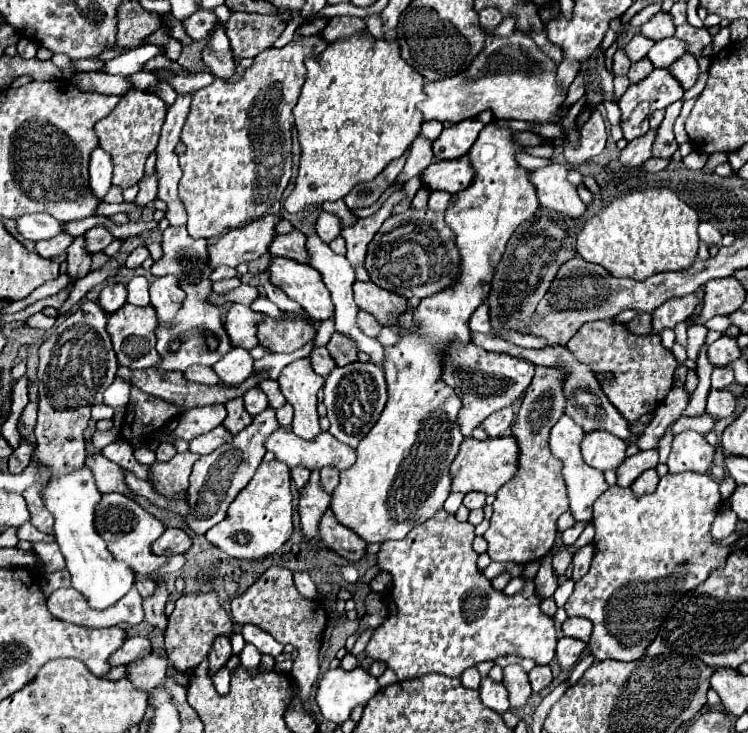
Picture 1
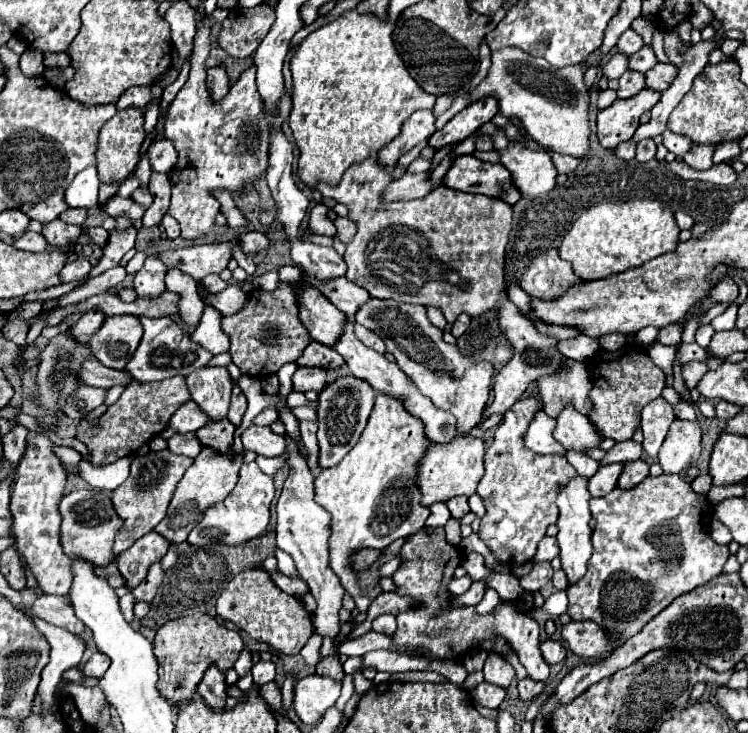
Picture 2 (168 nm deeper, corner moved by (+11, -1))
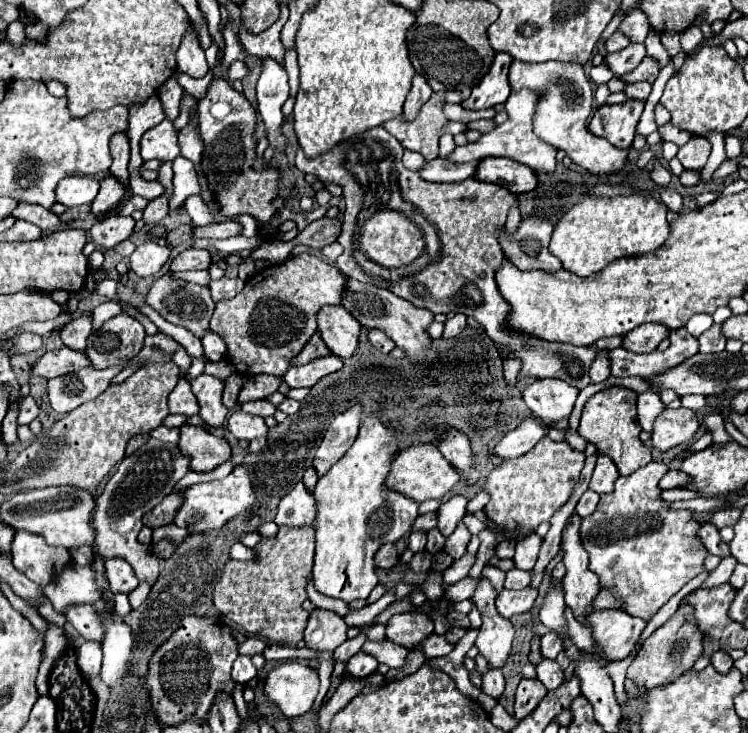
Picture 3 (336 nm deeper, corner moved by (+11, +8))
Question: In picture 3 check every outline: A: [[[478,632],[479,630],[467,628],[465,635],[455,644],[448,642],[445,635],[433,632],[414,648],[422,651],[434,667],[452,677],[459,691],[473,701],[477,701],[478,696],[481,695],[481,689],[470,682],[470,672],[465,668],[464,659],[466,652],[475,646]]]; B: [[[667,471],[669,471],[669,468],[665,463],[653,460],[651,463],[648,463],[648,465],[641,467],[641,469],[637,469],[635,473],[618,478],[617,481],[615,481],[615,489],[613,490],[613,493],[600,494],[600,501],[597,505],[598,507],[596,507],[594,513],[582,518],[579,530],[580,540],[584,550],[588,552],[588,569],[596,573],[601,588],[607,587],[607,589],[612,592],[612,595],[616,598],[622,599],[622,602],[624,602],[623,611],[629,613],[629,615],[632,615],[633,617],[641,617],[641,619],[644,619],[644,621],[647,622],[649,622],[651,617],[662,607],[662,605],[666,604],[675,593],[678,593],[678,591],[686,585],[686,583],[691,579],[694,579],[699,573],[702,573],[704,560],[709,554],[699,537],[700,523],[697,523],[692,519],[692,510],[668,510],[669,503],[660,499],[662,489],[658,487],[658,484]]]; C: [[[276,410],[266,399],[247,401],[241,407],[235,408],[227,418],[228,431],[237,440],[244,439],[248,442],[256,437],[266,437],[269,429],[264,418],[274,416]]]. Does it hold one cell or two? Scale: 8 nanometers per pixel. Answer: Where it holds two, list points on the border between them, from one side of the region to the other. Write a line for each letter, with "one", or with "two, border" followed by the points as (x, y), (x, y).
A: two, border (455, 644), (447, 654), (434, 657), (430, 661)
B: one
C: two, border (239, 407), (249, 414), (256, 414), (263, 418)

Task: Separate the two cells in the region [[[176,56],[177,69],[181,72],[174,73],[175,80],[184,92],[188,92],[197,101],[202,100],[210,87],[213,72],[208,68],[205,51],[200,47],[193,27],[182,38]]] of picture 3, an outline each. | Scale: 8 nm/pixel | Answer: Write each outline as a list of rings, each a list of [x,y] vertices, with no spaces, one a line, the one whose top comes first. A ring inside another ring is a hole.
[[[193,27],[189,28],[182,38],[176,56],[177,69],[194,79],[205,77],[209,71],[205,51],[200,47]]]
[[[209,69],[205,77],[201,77],[200,79],[194,79],[184,72],[175,72],[173,76],[177,83],[183,88],[184,92],[188,92],[188,94],[192,95],[197,101],[200,101],[206,92],[208,92],[207,89],[209,89],[209,84],[213,79],[213,72]]]

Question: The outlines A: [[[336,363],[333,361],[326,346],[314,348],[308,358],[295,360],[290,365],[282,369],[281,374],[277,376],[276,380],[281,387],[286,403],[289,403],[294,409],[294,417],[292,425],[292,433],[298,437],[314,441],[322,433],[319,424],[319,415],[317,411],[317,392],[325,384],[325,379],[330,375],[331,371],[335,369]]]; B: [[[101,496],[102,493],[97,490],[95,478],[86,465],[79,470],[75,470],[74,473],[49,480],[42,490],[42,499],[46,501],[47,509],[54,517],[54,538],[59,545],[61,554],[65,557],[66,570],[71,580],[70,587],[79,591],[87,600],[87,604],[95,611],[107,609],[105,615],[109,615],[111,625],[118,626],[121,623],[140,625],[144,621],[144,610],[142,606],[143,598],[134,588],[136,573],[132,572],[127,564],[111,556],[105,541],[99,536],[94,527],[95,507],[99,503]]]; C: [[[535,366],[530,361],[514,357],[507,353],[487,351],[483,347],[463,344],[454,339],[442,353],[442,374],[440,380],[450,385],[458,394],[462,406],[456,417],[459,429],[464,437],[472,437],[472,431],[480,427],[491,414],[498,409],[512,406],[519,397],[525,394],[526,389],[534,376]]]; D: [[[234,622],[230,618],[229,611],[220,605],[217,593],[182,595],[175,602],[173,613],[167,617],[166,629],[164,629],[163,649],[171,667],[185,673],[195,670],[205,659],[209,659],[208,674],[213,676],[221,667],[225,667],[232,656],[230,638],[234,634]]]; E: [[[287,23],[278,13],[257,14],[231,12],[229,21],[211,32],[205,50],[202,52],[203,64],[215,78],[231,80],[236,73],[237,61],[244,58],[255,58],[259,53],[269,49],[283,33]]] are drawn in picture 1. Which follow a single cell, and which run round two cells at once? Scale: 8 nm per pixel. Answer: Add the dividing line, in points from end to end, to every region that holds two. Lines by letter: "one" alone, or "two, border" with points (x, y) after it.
A: two, border (309, 357), (311, 369), (317, 375), (325, 378)
B: two, border (134, 588), (120, 599), (107, 609)
C: one
D: two, border (229, 638), (224, 635), (219, 636), (213, 642), (207, 655), (208, 657)
E: two, border (223, 25), (231, 52), (237, 60)

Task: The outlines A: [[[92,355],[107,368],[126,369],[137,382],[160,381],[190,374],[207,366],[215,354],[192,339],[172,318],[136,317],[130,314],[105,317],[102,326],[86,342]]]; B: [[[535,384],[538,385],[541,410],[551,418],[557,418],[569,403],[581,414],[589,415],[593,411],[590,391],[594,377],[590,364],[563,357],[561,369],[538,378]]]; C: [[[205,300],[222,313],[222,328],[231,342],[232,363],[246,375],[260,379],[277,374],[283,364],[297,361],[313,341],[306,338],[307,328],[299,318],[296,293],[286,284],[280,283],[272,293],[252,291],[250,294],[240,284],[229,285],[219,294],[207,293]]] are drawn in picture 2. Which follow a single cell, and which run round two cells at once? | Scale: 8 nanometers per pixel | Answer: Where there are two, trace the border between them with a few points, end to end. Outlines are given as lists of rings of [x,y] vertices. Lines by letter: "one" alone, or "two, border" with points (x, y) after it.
A: two, border (139, 317), (142, 335), (125, 368)
B: one
C: two, border (249, 294), (236, 313), (223, 316)

